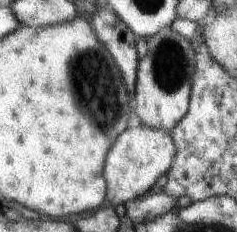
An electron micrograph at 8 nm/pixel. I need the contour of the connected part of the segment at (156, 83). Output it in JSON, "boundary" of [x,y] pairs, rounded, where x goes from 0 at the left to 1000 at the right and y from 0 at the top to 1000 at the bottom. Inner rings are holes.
{"boundary":[[[734,112],[700,116],[637,164],[616,164],[620,241],[582,263],[565,397],[553,444],[570,487],[586,500],[595,534],[667,560],[696,560],[705,573],[730,560],[772,509],[785,504],[802,453],[802,384],[810,323],[823,297],[827,224],[806,177],[764,155]]]}

